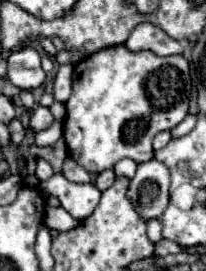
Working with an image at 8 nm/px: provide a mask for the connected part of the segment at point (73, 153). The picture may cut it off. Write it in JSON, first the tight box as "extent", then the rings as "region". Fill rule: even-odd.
{"extent":[63,44,189,170],"region":[[[125,44],[97,50],[83,58],[73,70],[73,92],[67,100],[67,116],[63,136],[69,156],[85,170],[105,170],[121,158],[131,158],[137,164],[153,158],[153,136],[161,130],[175,128],[187,116],[189,104],[189,62],[183,56],[157,56],[151,50],[129,50]]]}

